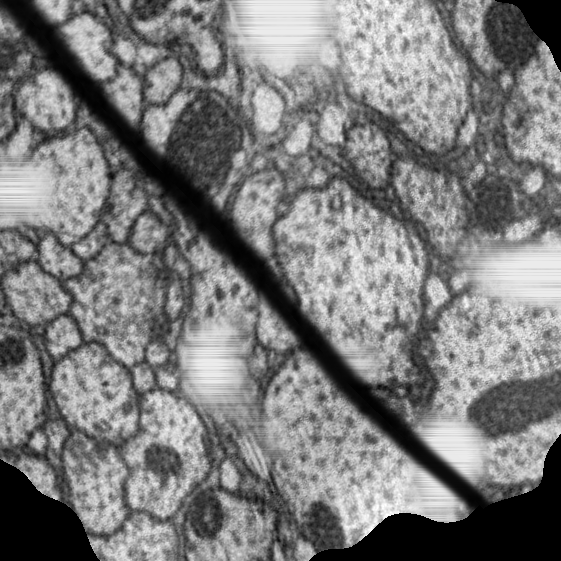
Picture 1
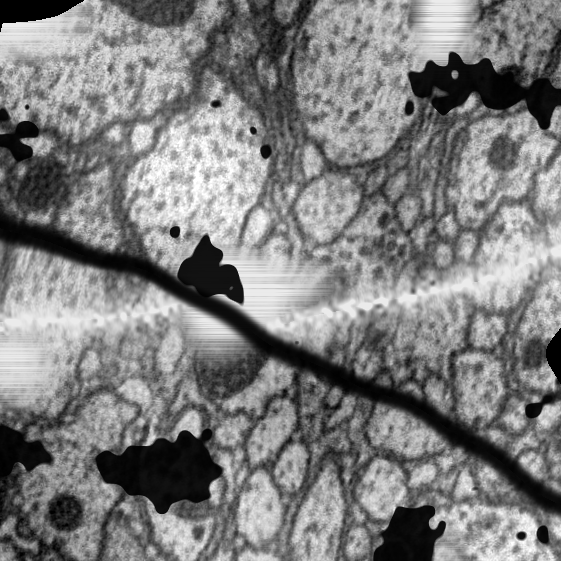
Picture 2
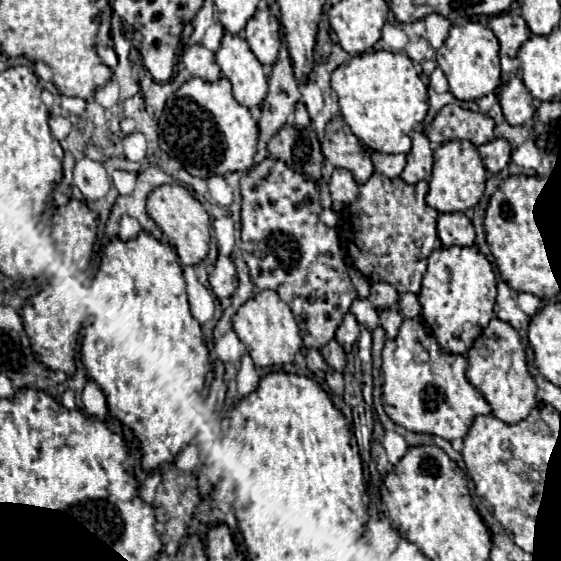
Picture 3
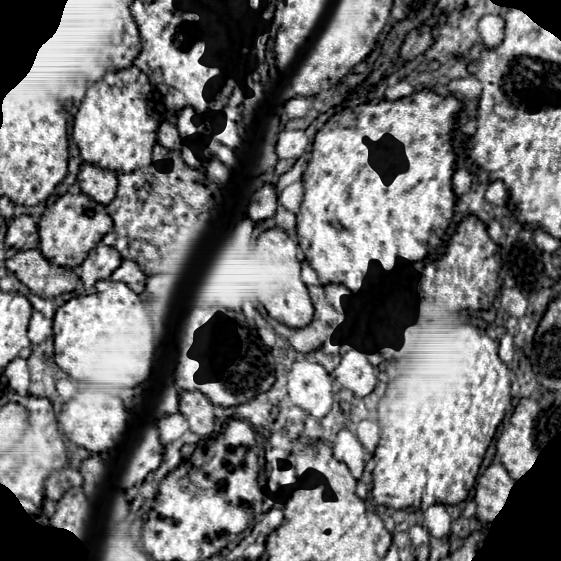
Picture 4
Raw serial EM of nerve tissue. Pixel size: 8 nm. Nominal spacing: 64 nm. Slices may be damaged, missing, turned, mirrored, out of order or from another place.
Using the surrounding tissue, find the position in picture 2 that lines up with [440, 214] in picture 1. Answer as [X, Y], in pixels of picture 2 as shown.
[89, 208]

